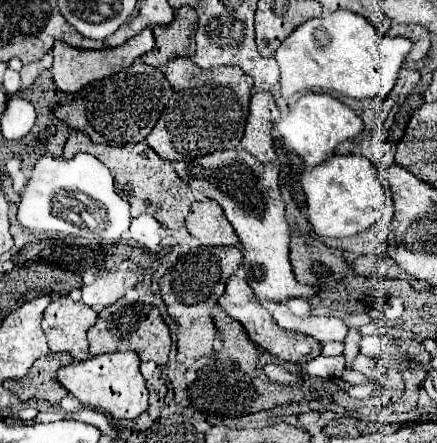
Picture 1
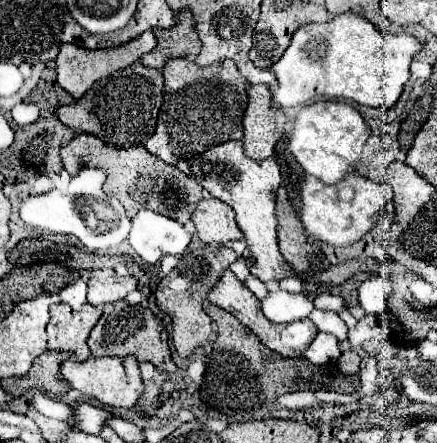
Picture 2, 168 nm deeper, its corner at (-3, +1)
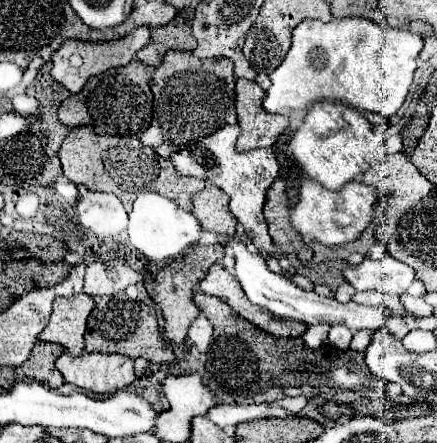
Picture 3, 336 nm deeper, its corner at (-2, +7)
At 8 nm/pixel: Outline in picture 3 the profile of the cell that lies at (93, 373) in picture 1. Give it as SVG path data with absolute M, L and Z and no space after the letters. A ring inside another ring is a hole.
M62 353L56 361L56 369L66 383L96 395L112 395L134 381L134 361L126 355L82 353L74 357Z

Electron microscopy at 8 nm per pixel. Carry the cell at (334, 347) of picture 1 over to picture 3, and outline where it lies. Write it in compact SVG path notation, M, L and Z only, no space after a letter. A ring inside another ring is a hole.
M318 323L318 325L310 325L308 327L308 331L302 335L302 339L304 339L304 343L310 347L310 349L318 349L318 347L322 347L328 339L328 325L324 325L324 323Z

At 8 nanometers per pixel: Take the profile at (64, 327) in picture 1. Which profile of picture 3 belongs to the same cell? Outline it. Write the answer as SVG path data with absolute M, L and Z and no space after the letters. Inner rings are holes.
M86 293L72 297L56 297L50 323L38 335L40 341L62 345L70 355L84 353L84 329L94 299Z

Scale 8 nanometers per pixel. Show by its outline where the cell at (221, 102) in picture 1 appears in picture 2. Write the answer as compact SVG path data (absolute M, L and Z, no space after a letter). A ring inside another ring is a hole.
M181 57L169 59L163 67L163 105L157 119L157 129L145 143L145 149L175 165L181 159L189 159L207 151L209 147L225 141L243 139L243 111L247 109L247 79L237 71L233 61L199 67L195 61Z

